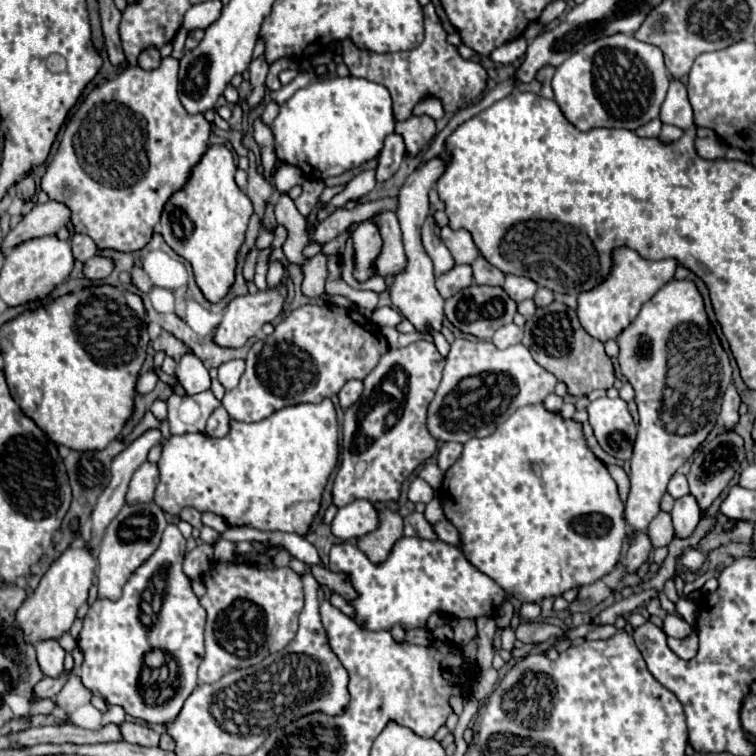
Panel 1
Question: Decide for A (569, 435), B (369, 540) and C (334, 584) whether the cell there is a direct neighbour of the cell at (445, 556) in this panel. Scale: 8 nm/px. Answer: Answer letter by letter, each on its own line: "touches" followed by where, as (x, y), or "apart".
A: touches (482, 571)
B: touches (369, 558)
C: touches (347, 577)

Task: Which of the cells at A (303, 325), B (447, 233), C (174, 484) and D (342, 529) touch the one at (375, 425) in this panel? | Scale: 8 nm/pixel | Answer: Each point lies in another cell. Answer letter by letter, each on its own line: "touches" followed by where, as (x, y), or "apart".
A: touches (375, 366)
B: apart
C: touches (339, 452)
D: touches (355, 500)

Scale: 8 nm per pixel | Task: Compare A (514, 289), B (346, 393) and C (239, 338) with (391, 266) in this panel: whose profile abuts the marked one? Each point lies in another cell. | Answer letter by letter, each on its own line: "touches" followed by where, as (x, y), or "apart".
A: apart
B: apart
C: apart

